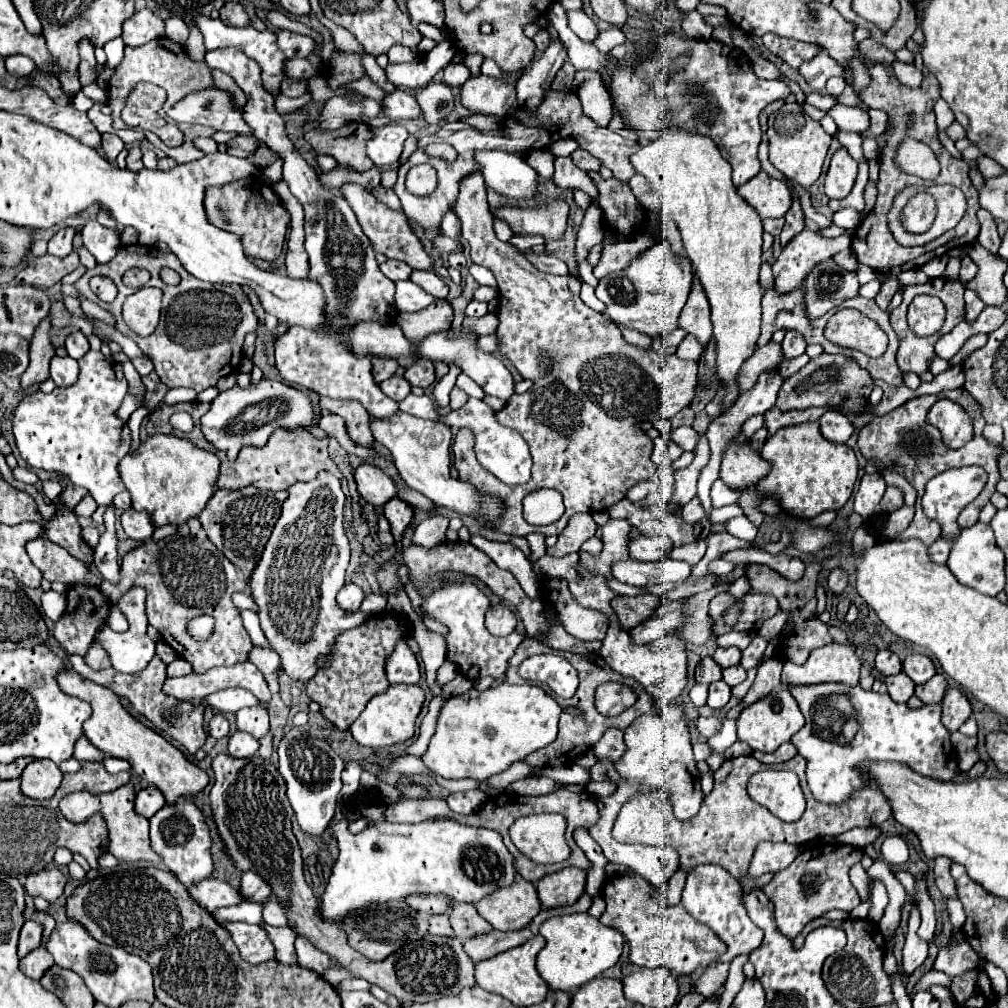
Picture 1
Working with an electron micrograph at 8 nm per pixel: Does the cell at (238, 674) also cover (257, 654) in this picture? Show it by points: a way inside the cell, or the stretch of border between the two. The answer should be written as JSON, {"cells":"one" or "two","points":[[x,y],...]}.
{"cells":"two","points":[[248,660],[259,668],[259,671],[267,680],[269,689],[273,693]]}

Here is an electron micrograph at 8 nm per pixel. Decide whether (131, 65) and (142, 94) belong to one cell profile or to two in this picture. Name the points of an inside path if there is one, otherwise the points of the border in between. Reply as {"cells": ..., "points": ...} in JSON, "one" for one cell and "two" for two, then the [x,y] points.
{"cells":"two","points":[[127,127],[126,123],[122,120],[121,113],[126,105],[128,96],[138,84],[149,82],[150,84],[162,87],[166,91]]}

